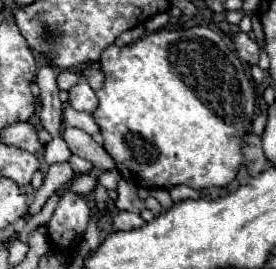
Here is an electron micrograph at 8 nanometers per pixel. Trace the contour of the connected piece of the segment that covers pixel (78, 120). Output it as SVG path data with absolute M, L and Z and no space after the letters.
M68 106L68 108L64 110L64 126L66 126L66 128L76 126L76 128L88 132L88 134L96 134L96 132L98 132L98 126L96 126L96 122L92 120L92 116L86 114L86 112L78 112L78 110L74 110L72 106Z

